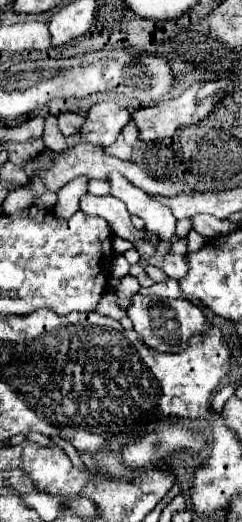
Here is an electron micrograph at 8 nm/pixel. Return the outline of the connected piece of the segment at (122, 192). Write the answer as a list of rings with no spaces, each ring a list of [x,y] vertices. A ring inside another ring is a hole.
[[[111,172],[107,176],[107,182],[111,186],[109,194],[119,198],[129,214],[137,214],[139,218],[145,220],[147,230],[157,232],[161,240],[171,240],[175,236],[175,216],[167,206],[163,206],[159,200],[151,198],[137,186],[133,186],[127,178],[123,178],[119,172]]]

